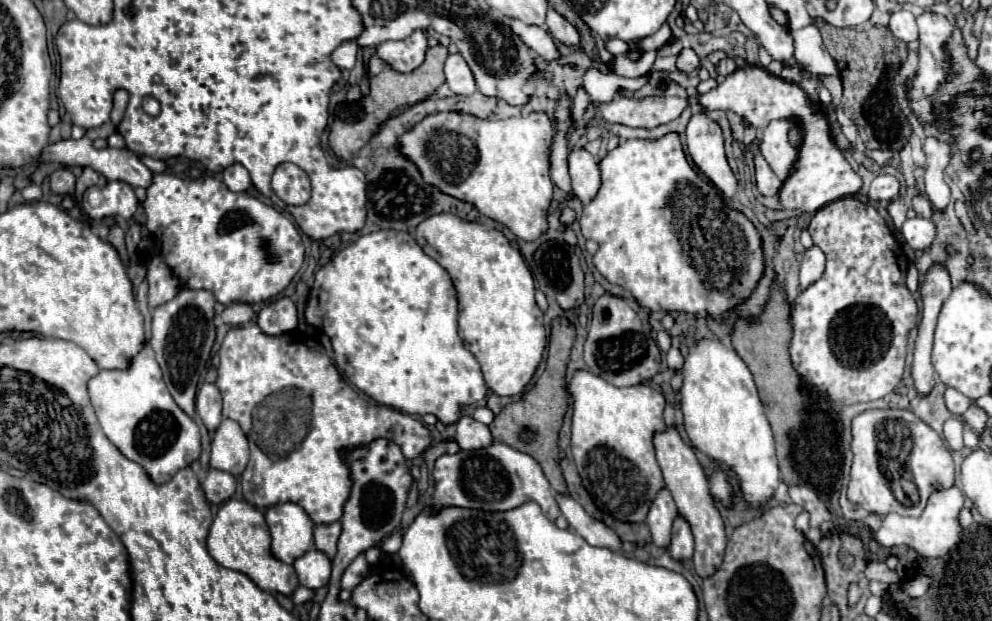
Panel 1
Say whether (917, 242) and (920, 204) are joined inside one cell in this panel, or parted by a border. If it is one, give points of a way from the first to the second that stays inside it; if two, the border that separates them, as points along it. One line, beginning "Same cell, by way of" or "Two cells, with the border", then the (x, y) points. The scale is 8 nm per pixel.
Two cells, with the border (913, 214), (922, 216), (923, 218), (930, 219)

